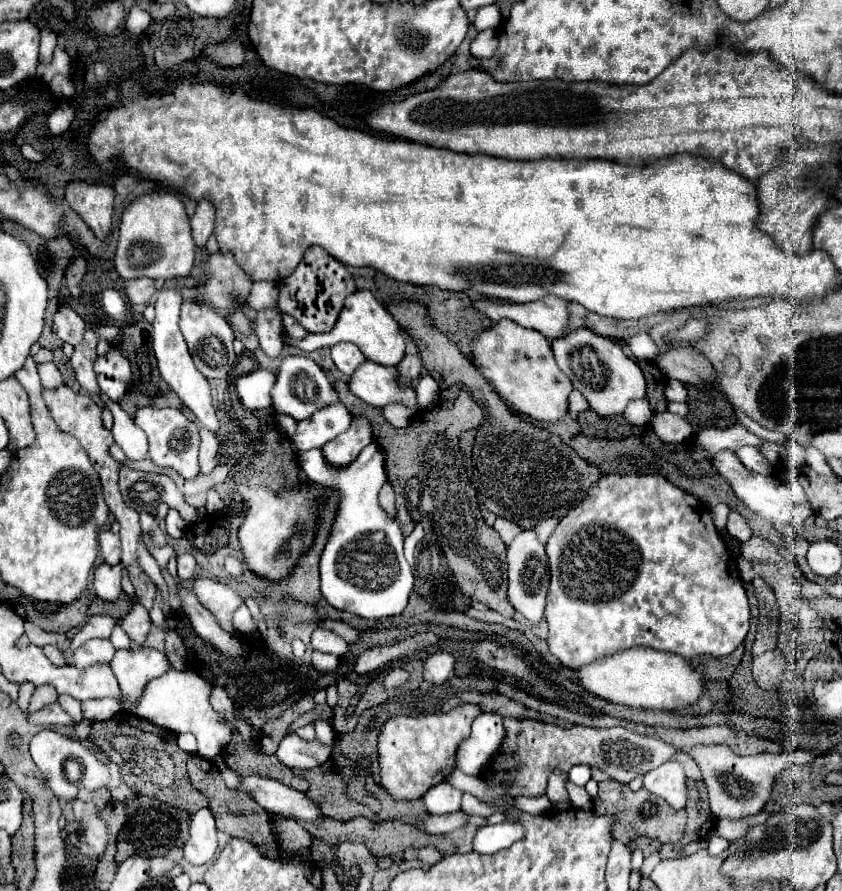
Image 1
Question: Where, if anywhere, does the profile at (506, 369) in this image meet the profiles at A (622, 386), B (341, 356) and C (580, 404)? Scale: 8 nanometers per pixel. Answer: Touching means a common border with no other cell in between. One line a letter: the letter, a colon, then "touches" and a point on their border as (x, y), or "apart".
A: touches (559, 367)
B: apart
C: touches (568, 402)

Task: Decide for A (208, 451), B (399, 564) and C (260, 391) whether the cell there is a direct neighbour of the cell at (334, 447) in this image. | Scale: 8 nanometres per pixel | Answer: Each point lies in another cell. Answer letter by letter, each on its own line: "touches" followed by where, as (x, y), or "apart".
A: apart
B: touches (347, 463)
C: apart

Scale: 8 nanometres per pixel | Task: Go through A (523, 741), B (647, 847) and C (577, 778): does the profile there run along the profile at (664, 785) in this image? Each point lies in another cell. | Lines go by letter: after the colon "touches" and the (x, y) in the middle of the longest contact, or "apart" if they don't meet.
A: touches (657, 765)
B: apart
C: apart

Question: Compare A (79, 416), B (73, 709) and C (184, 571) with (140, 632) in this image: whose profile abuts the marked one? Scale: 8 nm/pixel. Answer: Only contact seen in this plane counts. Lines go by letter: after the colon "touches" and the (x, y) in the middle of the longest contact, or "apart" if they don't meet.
A: touches (143, 605)
B: apart
C: apart

